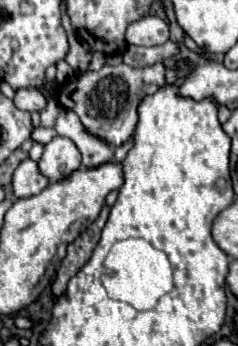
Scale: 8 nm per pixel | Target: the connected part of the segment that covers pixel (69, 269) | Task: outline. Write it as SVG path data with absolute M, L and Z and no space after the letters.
M106 205L100 213L100 217L84 231L80 233L70 245L68 245L68 255L66 259L62 261L58 273L56 273L56 279L52 283L52 293L56 297L60 297L64 291L66 291L66 285L68 281L72 279L72 275L76 275L76 271L80 271L80 267L84 267L84 263L90 259L96 243L100 241L100 233L104 229L104 223L108 219L108 213L110 213L110 207Z

